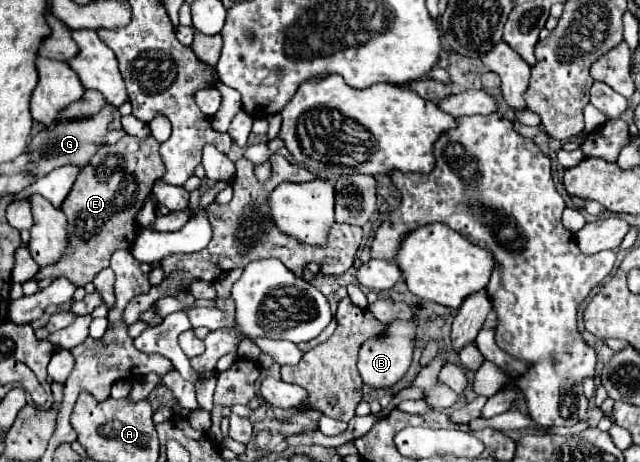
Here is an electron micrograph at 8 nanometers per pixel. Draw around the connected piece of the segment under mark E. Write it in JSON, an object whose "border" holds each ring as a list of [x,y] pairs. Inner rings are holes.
{"border":[[[151,133],[145,139],[125,135],[121,141],[117,141],[115,145],[107,145],[107,149],[103,149],[103,153],[97,153],[91,159],[91,165],[87,165],[87,169],[83,169],[79,173],[75,185],[71,187],[71,191],[61,207],[61,211],[67,215],[67,221],[69,221],[67,231],[69,231],[71,245],[67,247],[67,253],[63,255],[63,259],[59,259],[59,263],[39,269],[39,273],[35,275],[37,281],[41,281],[45,277],[67,277],[75,285],[87,285],[89,281],[93,281],[93,277],[101,269],[109,267],[109,257],[117,249],[131,247],[131,241],[135,239],[135,233],[139,231],[139,227],[135,225],[135,213],[143,207],[143,201],[151,195],[151,185],[159,177],[165,175],[165,163],[161,159],[159,147],[161,147],[161,143]]]}

